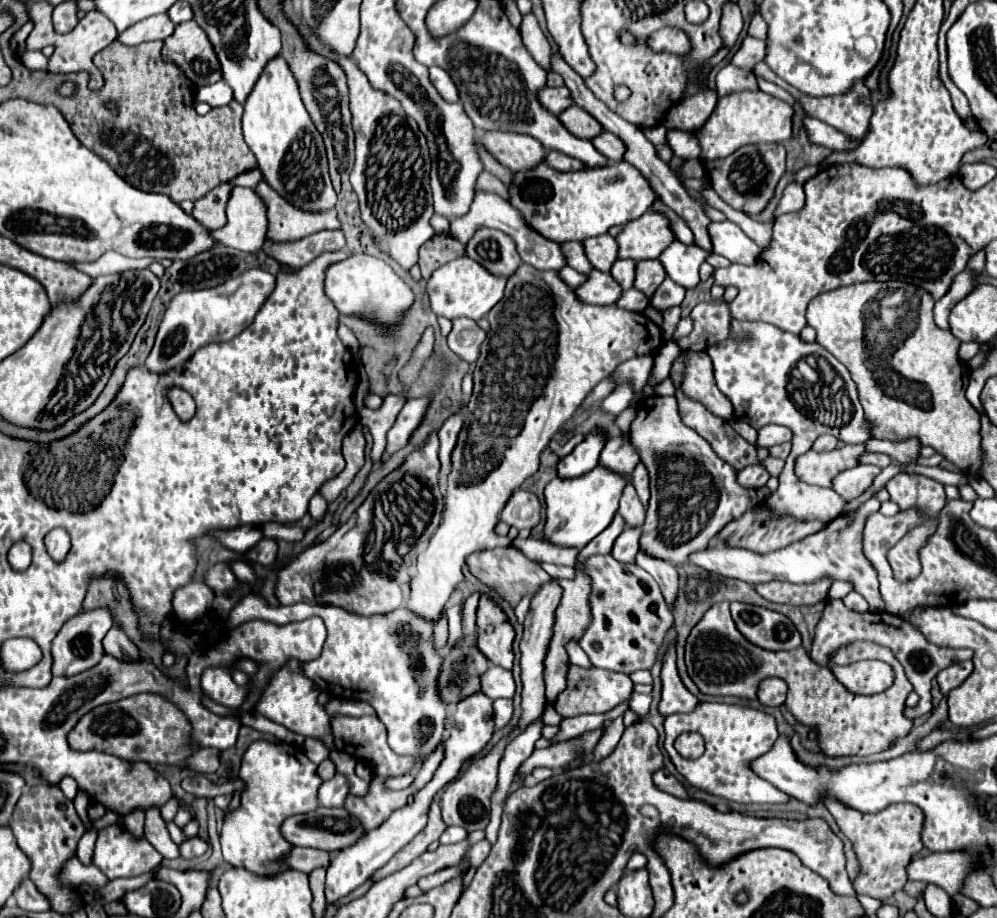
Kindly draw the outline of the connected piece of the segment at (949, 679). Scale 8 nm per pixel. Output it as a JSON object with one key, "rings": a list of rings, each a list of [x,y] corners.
{"rings":[[[963,661],[963,663],[955,663],[947,669],[943,669],[939,675],[937,675],[937,683],[943,691],[943,695],[947,695],[951,689],[959,687],[973,671],[973,663],[971,661]]]}

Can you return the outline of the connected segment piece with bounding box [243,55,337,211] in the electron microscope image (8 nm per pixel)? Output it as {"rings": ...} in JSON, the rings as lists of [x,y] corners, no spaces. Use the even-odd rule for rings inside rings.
{"rings":[[[283,55],[273,57],[273,61],[265,65],[265,71],[249,93],[249,99],[245,99],[243,135],[245,143],[257,157],[265,181],[279,195],[309,211],[325,211],[335,207],[337,195],[329,179],[323,137],[305,111],[297,79],[289,71]]]}

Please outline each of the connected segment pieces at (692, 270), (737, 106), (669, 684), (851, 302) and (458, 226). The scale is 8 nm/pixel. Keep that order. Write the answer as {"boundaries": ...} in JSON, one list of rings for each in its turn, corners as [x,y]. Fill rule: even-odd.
{"boundaries":[[[[673,241],[661,255],[659,261],[663,263],[667,275],[685,289],[695,289],[699,283],[699,265],[709,257],[709,251],[701,247],[689,247],[681,241]]],[[[737,91],[717,99],[713,115],[707,119],[705,127],[697,131],[701,145],[701,157],[705,161],[725,159],[743,145],[757,143],[779,143],[791,139],[793,129],[793,107],[779,99],[769,99],[763,91]],[[763,109],[763,111],[761,111]]],[[[671,645],[665,653],[663,659],[663,671],[661,671],[661,681],[663,681],[663,693],[661,693],[661,703],[659,711],[661,715],[673,715],[673,713],[689,713],[697,707],[697,697],[691,695],[685,685],[679,679],[677,667],[675,667],[675,647]]],[[[857,283],[839,287],[835,291],[817,295],[809,307],[807,307],[807,325],[811,325],[817,331],[817,343],[825,347],[829,353],[833,353],[851,373],[851,379],[857,385],[861,405],[865,409],[865,417],[873,423],[873,435],[875,439],[889,439],[889,441],[903,441],[909,437],[919,437],[921,445],[933,447],[937,453],[945,455],[951,463],[955,463],[963,473],[977,475],[981,467],[981,435],[979,435],[979,415],[971,407],[971,403],[965,399],[963,381],[965,387],[969,383],[969,369],[963,365],[957,357],[959,341],[951,335],[951,331],[941,331],[933,321],[933,297],[925,291],[919,295],[919,323],[917,329],[909,339],[897,347],[891,357],[887,359],[889,367],[881,367],[877,359],[871,359],[867,353],[867,341],[863,333],[863,307],[873,301],[881,289],[887,289],[887,283]]],[[[475,191],[475,199],[473,199],[473,203],[471,203],[469,213],[467,213],[465,217],[461,217],[461,219],[453,219],[453,221],[451,221],[451,235],[453,235],[453,239],[459,239],[461,243],[467,243],[469,237],[471,237],[479,227],[499,229],[499,231],[503,231],[505,235],[509,235],[509,237],[515,241],[515,245],[517,245],[519,257],[521,257],[525,263],[529,263],[529,265],[533,265],[533,267],[537,267],[537,269],[541,269],[541,271],[543,271],[543,269],[557,269],[557,271],[559,271],[559,267],[565,267],[565,265],[567,265],[567,263],[565,263],[565,255],[561,255],[561,243],[555,243],[555,241],[551,241],[551,239],[545,239],[541,233],[537,233],[537,231],[525,221],[525,217],[521,215],[521,211],[513,209],[513,205],[511,205],[509,201],[501,199],[501,197],[495,195],[495,193]]]]}

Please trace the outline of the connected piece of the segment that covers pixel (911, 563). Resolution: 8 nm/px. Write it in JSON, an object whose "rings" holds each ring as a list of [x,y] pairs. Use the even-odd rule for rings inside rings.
{"rings":[[[929,519],[923,525],[919,525],[917,529],[913,529],[909,535],[905,535],[889,551],[889,563],[897,580],[908,581],[919,575],[921,563],[917,553],[933,531],[935,531],[935,523],[933,523],[933,519]]]}

